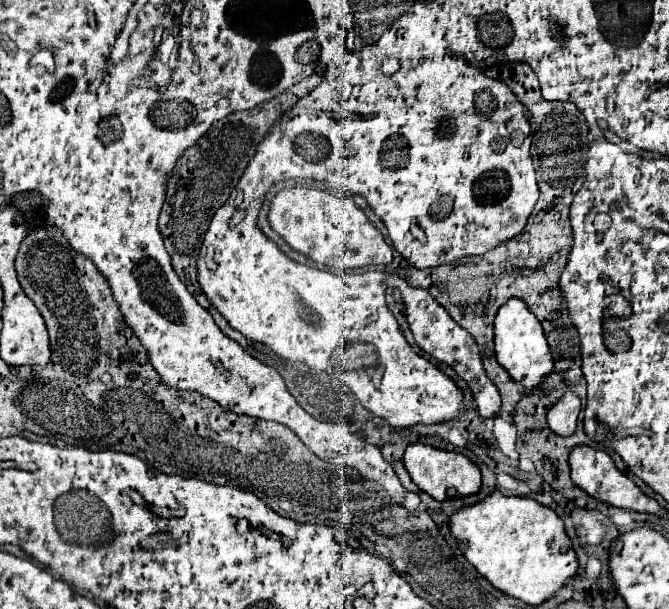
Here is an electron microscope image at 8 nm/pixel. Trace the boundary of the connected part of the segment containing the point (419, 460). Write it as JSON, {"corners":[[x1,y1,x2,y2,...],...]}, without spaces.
{"corners":[[422,443,410,445,404,453,404,465,406,465,410,477,414,479,414,483,424,493,434,497,436,501,460,499,466,495,474,495,480,491,480,485,482,485,482,475,480,475,480,469,476,463,472,463,462,453,442,451,442,449,436,449,432,445,422,445]]}

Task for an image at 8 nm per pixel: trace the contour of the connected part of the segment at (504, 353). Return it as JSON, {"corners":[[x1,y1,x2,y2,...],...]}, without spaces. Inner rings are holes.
{"corners":[[510,299,504,303,494,321,494,343,496,343,496,359,508,371,510,379,524,387,524,393,530,395,540,383,544,383,546,375,554,371,554,359,550,347,546,343,540,321,530,313,522,299]]}

